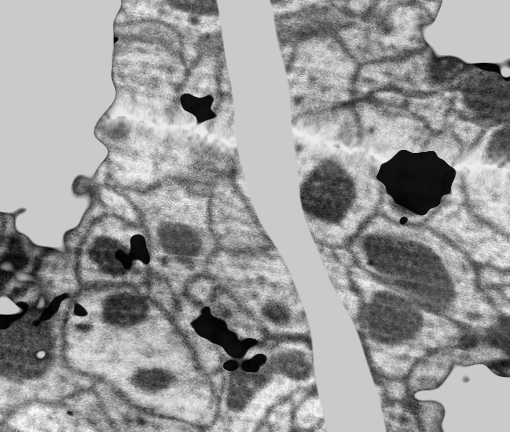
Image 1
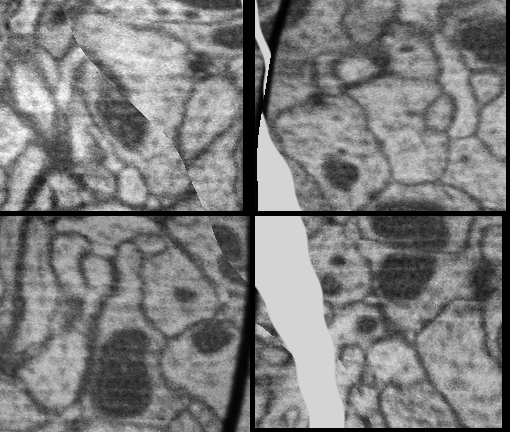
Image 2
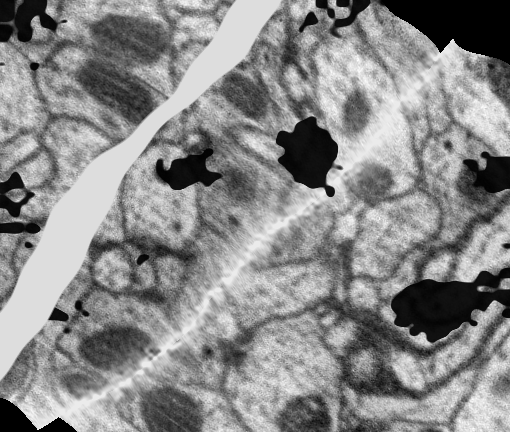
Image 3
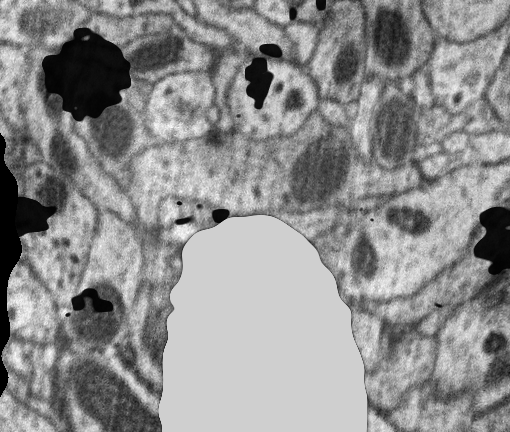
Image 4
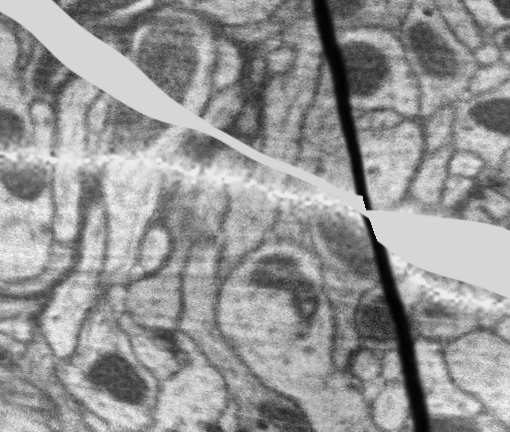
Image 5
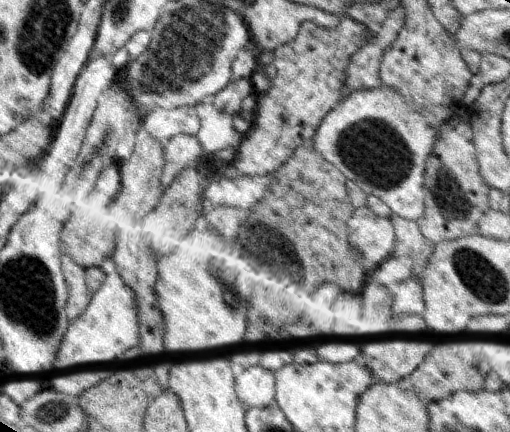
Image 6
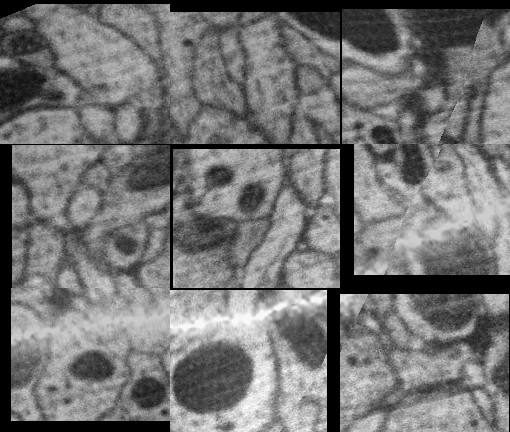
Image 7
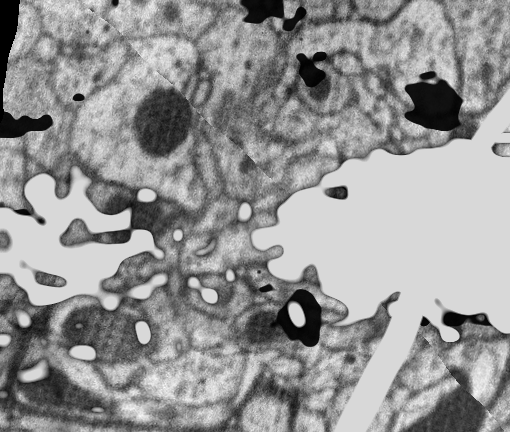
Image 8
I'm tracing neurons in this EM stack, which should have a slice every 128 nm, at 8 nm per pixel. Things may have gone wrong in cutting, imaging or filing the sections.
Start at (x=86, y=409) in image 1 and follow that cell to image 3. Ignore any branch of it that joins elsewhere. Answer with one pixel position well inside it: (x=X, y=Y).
(x=439, y=120)

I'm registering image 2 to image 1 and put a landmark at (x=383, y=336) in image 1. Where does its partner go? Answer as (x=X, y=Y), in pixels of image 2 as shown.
(x=392, y=303)

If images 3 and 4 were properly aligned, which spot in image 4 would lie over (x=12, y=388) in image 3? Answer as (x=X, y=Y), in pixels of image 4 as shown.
(x=35, y=41)

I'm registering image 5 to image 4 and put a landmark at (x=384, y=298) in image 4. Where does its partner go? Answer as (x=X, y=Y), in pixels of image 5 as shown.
(x=212, y=316)

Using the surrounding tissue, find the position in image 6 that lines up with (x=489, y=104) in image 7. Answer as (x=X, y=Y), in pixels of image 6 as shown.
(x=8, y=126)

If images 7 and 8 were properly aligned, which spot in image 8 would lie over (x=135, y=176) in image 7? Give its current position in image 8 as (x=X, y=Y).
(x=373, y=123)

